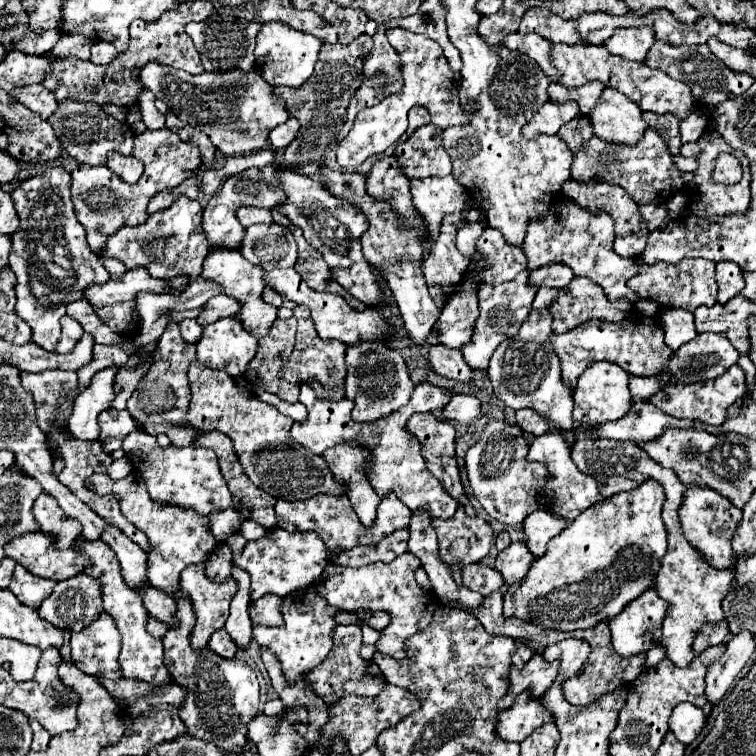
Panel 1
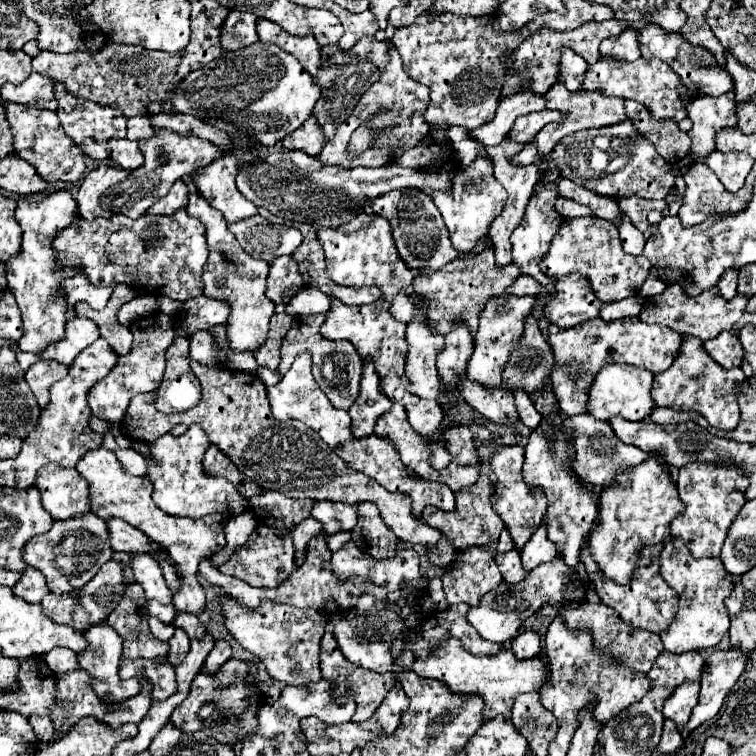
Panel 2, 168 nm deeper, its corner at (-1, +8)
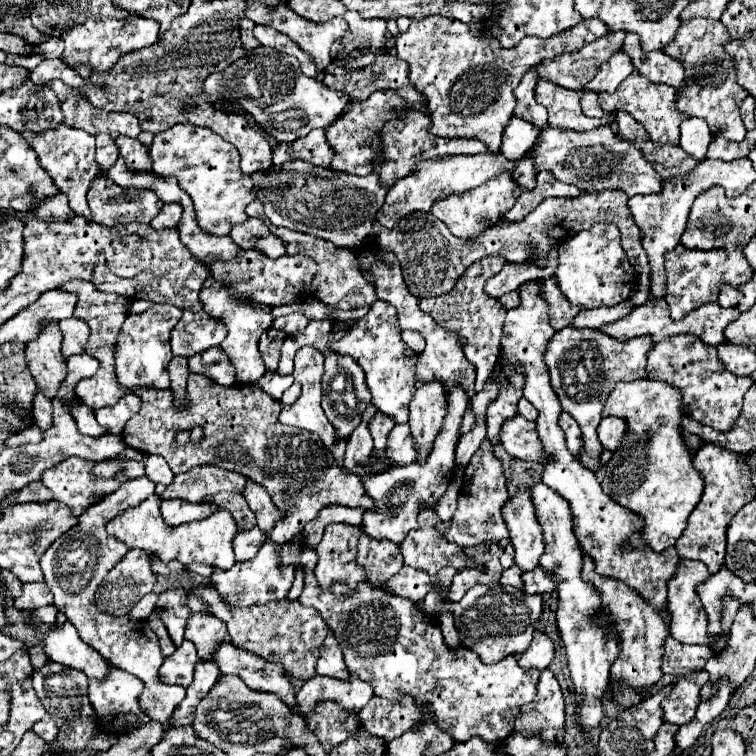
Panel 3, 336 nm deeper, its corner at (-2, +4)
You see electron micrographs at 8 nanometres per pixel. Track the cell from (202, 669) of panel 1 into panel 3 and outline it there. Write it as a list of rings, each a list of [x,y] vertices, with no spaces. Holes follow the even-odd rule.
[[[185,639],[181,646],[174,650],[174,654],[164,658],[164,664],[159,670],[160,679],[165,684],[187,688],[193,680],[194,668],[198,661],[195,645]]]

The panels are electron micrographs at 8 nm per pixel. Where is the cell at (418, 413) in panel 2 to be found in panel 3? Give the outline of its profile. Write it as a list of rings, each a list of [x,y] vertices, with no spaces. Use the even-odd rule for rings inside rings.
[[[396,424],[388,436],[388,448],[384,452],[372,452],[378,458],[388,458],[396,466],[410,464],[418,458],[418,452],[414,452],[414,440],[410,440],[410,426]]]

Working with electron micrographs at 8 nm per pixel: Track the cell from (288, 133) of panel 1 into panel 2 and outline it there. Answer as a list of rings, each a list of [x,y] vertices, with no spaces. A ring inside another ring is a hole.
[[[311,116],[301,128],[297,128],[297,132],[291,132],[289,136],[285,136],[281,144],[287,150],[303,150],[309,156],[319,156],[319,152],[327,144],[327,138],[323,136],[323,130],[317,118]]]

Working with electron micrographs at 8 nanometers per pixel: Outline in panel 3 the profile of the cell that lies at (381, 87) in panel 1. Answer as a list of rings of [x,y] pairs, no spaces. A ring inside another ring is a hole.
[[[390,90],[372,92],[372,96],[366,98],[364,102],[352,104],[330,128],[326,128],[326,138],[334,148],[332,168],[356,176],[368,176],[370,172],[374,172],[374,152],[370,152],[370,136],[374,136],[374,132],[380,132],[388,120],[400,116],[404,110],[410,110],[406,100],[402,100],[398,92]]]

